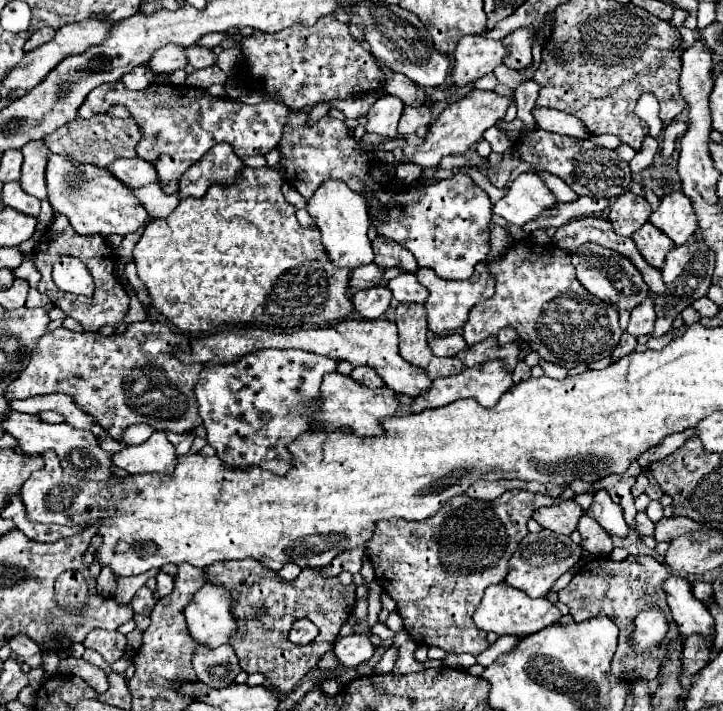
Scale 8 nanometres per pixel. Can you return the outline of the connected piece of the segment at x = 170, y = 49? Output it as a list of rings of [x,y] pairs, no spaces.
[[[169,44],[169,46],[153,52],[153,56],[149,58],[149,64],[145,64],[145,66],[155,74],[173,74],[175,70],[187,66],[183,50],[185,48]]]

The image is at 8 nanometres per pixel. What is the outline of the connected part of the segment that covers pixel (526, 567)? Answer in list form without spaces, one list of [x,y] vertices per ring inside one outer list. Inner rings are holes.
[[[551,530],[527,534],[521,540],[519,550],[509,560],[509,572],[505,576],[505,584],[523,590],[531,598],[543,598],[549,592],[549,588],[555,584],[555,580],[561,574],[565,574],[569,568],[573,568],[579,562],[579,558],[581,558],[581,548],[569,536],[555,534]]]

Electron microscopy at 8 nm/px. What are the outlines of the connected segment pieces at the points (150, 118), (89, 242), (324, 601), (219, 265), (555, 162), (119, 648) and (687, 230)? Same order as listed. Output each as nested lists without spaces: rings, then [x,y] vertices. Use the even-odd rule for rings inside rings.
[[[115,82],[95,88],[81,104],[79,116],[91,118],[93,114],[105,114],[113,104],[127,106],[131,116],[137,120],[143,134],[137,146],[137,156],[155,166],[157,180],[165,194],[175,194],[183,172],[201,160],[201,156],[219,142],[231,144],[239,158],[265,156],[279,144],[285,118],[289,114],[289,108],[285,108],[281,102],[261,102],[247,106],[225,98],[213,98],[209,92],[189,86],[151,84],[145,90],[131,92],[121,86],[121,82]]]
[[[57,214],[53,218],[53,224],[51,224],[47,236],[49,238],[47,238],[45,250],[39,250],[35,254],[35,266],[41,272],[41,282],[37,284],[37,290],[41,294],[47,294],[49,300],[57,308],[61,308],[65,312],[65,316],[71,316],[71,318],[79,320],[87,332],[97,332],[103,324],[117,324],[117,322],[121,322],[123,316],[129,310],[129,296],[127,296],[127,292],[125,292],[119,276],[115,274],[115,258],[113,258],[111,248],[105,242],[105,238],[103,236],[81,236],[81,234],[73,232],[69,220],[65,216],[61,216],[61,214]],[[49,240],[63,240],[63,242],[59,244],[59,242],[49,242]],[[59,256],[75,256],[75,258],[79,258],[91,270],[91,274],[95,278],[95,294],[91,298],[63,292],[63,290],[59,290],[53,284],[53,280],[51,280],[51,266],[53,266],[53,262]]]
[[[245,558],[211,564],[205,568],[205,582],[229,588],[233,616],[237,620],[237,632],[233,632],[229,644],[239,656],[241,670],[247,674],[261,672],[269,684],[283,694],[291,692],[301,678],[317,666],[321,656],[333,650],[341,626],[355,608],[355,584],[343,586],[337,578],[323,578],[319,568],[305,568],[293,582],[287,582],[279,578],[277,572],[257,564],[257,560]],[[301,618],[319,622],[319,636],[307,646],[293,646],[287,636],[291,624]]]
[[[245,166],[245,172],[241,172],[241,180],[237,180],[237,184],[229,184],[229,188],[225,188],[223,184],[213,184],[213,188],[209,188],[209,192],[203,198],[185,198],[179,202],[179,206],[167,218],[153,220],[147,224],[141,240],[137,242],[137,246],[133,250],[133,260],[137,264],[139,278],[145,282],[145,286],[149,290],[149,296],[153,300],[153,308],[157,312],[161,312],[179,330],[189,332],[189,334],[199,334],[199,332],[211,332],[213,328],[217,328],[221,324],[273,326],[273,328],[293,326],[293,330],[301,330],[301,328],[313,328],[313,326],[331,326],[331,324],[343,320],[353,310],[353,302],[347,298],[349,270],[335,268],[329,262],[325,248],[321,244],[319,230],[315,226],[313,228],[299,226],[299,222],[295,218],[295,208],[283,198],[283,192],[281,192],[283,180],[277,178],[281,174],[283,174],[281,168],[249,168],[249,166]]]
[[[535,130],[531,134],[521,134],[515,140],[515,148],[521,156],[521,162],[533,162],[537,172],[549,172],[559,176],[577,196],[605,196],[615,198],[627,192],[631,184],[629,162],[621,160],[615,150],[599,148],[589,138],[577,140],[569,136],[559,136],[543,130]]]
[[[93,630],[93,632],[87,634],[83,646],[97,650],[105,658],[105,662],[113,664],[113,662],[117,662],[123,656],[125,646],[127,646],[127,638],[121,632],[117,632],[117,630],[115,632]]]
[[[671,192],[661,200],[657,212],[651,214],[649,222],[665,232],[675,246],[685,244],[697,230],[697,218],[693,214],[693,204],[683,192]]]

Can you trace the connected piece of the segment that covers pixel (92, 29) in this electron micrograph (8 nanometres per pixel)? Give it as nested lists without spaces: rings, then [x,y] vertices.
[[[89,18],[89,20],[81,20],[81,22],[75,22],[75,24],[69,24],[69,26],[65,26],[65,28],[59,28],[57,34],[53,36],[53,40],[49,40],[47,44],[43,44],[43,46],[27,52],[27,54],[23,56],[21,64],[17,64],[17,68],[13,68],[13,72],[9,72],[9,76],[5,76],[5,80],[3,80],[1,84],[3,84],[7,90],[17,90],[17,88],[21,88],[21,90],[29,92],[31,88],[35,88],[37,84],[41,84],[41,80],[45,80],[47,72],[51,72],[61,60],[65,60],[65,58],[71,56],[71,54],[81,54],[81,52],[85,52],[89,46],[99,44],[101,40],[105,40],[111,26],[113,26],[113,24],[107,22],[107,20]]]

